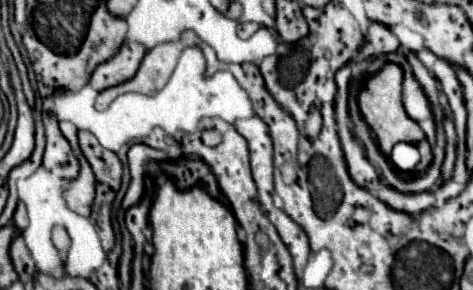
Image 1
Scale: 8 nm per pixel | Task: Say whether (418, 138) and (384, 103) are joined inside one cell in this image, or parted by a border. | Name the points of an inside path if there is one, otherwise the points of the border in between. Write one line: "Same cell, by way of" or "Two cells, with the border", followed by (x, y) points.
Same cell, by way of (399, 121)

